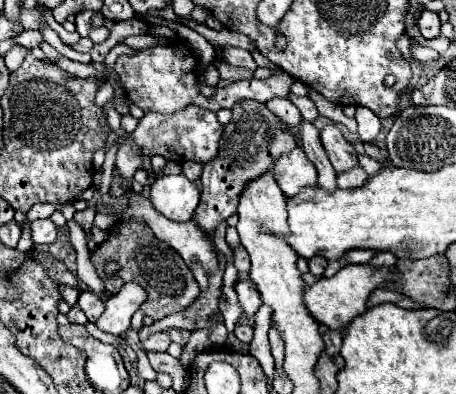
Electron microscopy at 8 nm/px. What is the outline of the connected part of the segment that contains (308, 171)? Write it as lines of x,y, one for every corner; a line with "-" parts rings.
294,148
292,152
276,158
272,172
286,196
294,196
296,192
300,192
300,188
316,184
318,178
314,164
300,148

